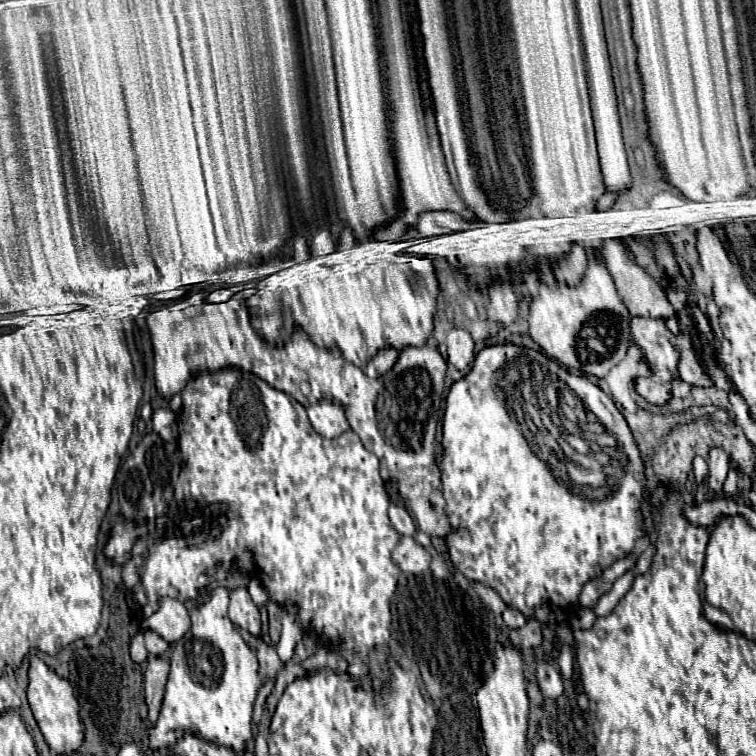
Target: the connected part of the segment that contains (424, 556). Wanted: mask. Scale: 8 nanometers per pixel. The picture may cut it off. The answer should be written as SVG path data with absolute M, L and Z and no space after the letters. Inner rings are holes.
M401 537L391 551L391 559L405 575L419 575L429 571L429 553L417 545L413 537Z

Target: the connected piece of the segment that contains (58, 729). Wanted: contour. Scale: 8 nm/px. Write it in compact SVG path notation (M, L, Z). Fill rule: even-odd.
M37 655L29 657L29 685L27 699L33 711L33 717L47 741L47 745L57 753L73 753L83 743L83 727L79 719L79 703L73 695L73 689L67 679L59 677L53 669L49 669Z

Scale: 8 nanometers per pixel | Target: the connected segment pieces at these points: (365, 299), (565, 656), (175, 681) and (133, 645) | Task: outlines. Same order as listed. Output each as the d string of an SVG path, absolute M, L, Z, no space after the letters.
M369 241L369 243L363 243L363 245L353 245L351 249L345 249L345 251L335 251L331 255L325 255L325 257L311 257L299 265L293 265L289 269L283 269L279 273L273 273L265 279L261 279L257 283L257 293L253 297L247 299L247 307L249 307L249 313L251 313L251 321L253 321L253 327L255 331L269 343L275 343L275 345L283 345L283 341L289 339L289 335L295 331L295 325L301 327L303 331L307 331L307 335L313 339L315 345L319 347L339 347L343 357L351 363L355 363L357 367L365 369L367 361L383 347L395 347L397 351L405 349L405 347L423 347L427 343L427 339L431 337L433 333L433 317L435 317L435 311L437 311L437 295L439 295L439 283L437 283L437 277L435 277L435 267L433 267L433 259L431 257L413 257L413 255L407 255L403 253L403 243L387 243L387 241Z
M567 645L561 647L561 655L559 655L559 661L557 663L559 663L561 675L565 679L571 679L571 675L573 675L573 653L571 653L571 649Z
M215 587L209 593L209 601L197 605L191 609L191 629L183 635L173 645L173 655L171 655L171 675L167 681L165 697L161 703L161 713L155 721L155 725L147 727L149 735L149 745L151 749L167 749L175 745L181 735L197 735L209 743L215 745L225 745L235 751L243 751L247 741L253 737L251 735L251 713L253 713L253 703L257 697L257 689L261 687L261 677L259 677L259 665L247 643L241 639L239 631L233 627L233 623L227 617L227 605L229 605L229 589L227 587Z
M137 633L130 642L130 656L136 663L142 663L147 658L147 650L145 647L144 634Z

